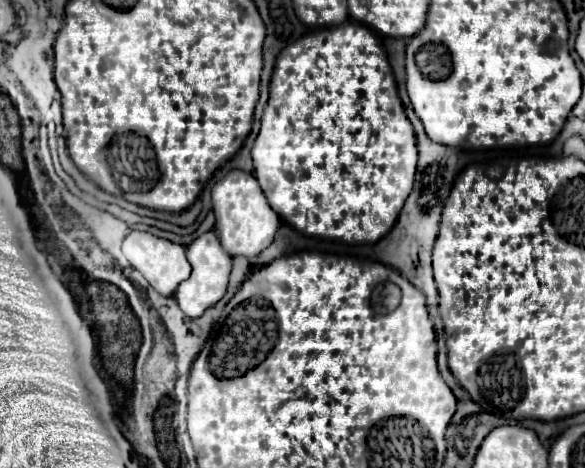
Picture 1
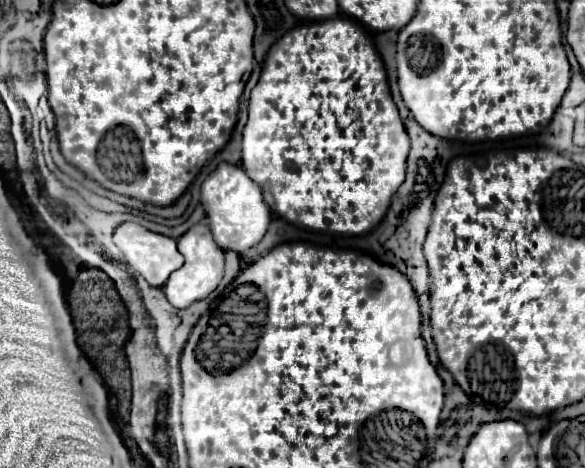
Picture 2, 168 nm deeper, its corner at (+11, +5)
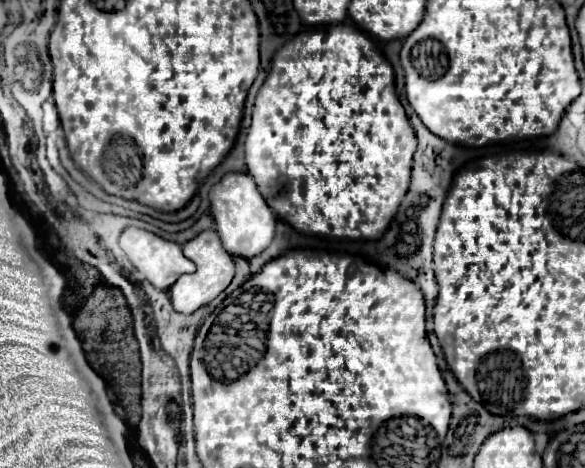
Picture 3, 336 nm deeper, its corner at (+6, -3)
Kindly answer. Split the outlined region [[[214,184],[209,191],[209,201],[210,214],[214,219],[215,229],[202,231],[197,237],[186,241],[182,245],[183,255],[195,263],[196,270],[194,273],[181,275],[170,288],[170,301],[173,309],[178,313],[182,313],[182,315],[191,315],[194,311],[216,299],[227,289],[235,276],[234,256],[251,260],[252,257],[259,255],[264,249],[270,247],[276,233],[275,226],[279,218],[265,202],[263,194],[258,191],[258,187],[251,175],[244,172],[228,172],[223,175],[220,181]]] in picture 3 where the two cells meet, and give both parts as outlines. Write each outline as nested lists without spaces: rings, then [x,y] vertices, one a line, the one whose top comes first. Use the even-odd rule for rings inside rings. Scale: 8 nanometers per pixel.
[[[228,172],[214,184],[209,191],[210,214],[214,219],[214,228],[219,234],[222,247],[231,256],[251,260],[270,247],[279,218],[265,202],[251,175],[244,172]]]
[[[206,230],[199,233],[197,237],[186,241],[182,245],[183,255],[195,263],[194,273],[181,275],[170,288],[170,301],[175,311],[182,315],[191,315],[204,305],[207,305],[216,299],[227,286],[236,273],[234,256],[225,251],[222,247],[221,239],[216,230]]]

